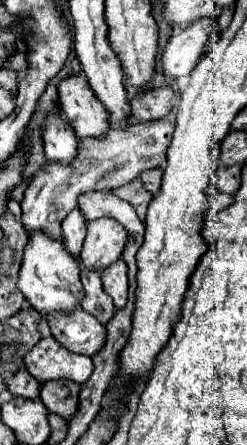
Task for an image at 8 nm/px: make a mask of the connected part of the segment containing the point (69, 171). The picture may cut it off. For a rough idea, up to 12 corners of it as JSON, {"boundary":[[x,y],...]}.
{"boundary":[[174,123],[110,127],[78,139],[72,163],[46,161],[22,223],[62,237],[78,195],[112,191],[162,165]]}

